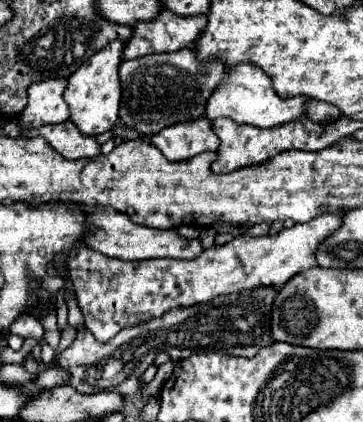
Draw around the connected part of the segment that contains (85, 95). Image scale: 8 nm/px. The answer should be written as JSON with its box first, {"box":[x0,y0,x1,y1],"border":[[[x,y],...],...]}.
{"box":[64,39,126,135],"border":[[[120,39],[108,43],[102,51],[92,55],[92,59],[84,61],[84,65],[68,79],[64,101],[70,107],[70,119],[84,135],[100,135],[104,131],[110,131],[118,119],[118,109],[122,99],[122,83],[118,77],[118,67],[122,63],[124,45],[126,43]]]}

